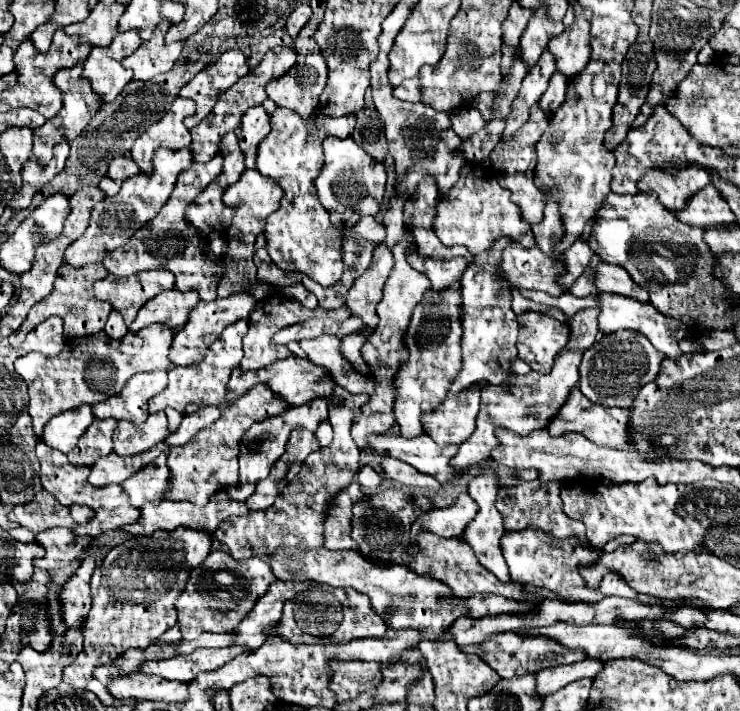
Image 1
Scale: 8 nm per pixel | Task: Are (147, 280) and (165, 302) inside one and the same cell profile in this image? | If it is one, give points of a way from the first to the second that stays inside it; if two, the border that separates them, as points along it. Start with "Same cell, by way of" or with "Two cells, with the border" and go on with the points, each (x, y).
Two cells, with the border (129, 326), (136, 318), (136, 315), (139, 314), (139, 310), (150, 299), (156, 298), (156, 295), (159, 295), (162, 291), (175, 288)

